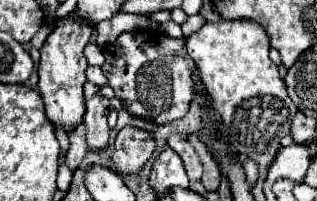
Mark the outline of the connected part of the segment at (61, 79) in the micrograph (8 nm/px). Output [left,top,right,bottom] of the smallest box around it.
[38,17,94,133]

